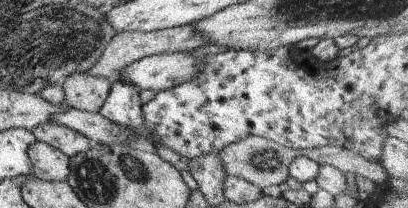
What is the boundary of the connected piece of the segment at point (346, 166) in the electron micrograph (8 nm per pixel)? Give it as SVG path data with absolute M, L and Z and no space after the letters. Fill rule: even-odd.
M325 146L317 148L314 161L318 165L331 165L343 173L361 175L380 186L387 182L387 170L381 164L365 160L359 154L342 146Z

